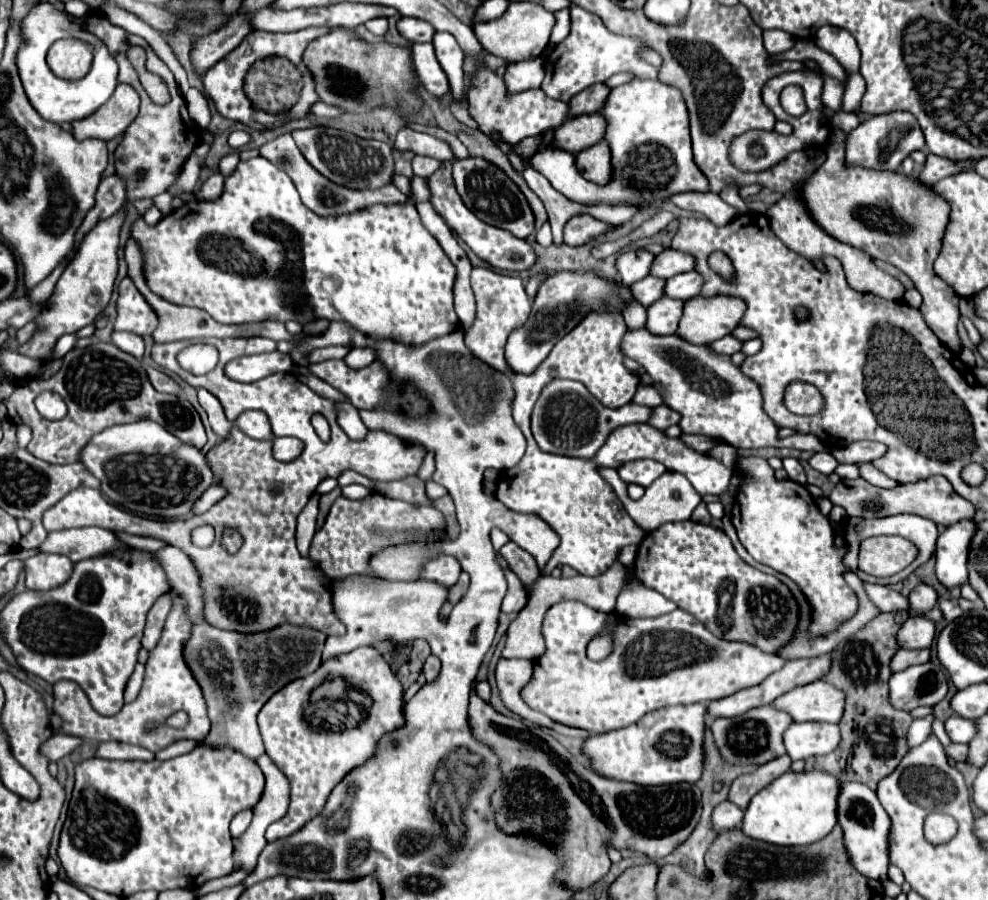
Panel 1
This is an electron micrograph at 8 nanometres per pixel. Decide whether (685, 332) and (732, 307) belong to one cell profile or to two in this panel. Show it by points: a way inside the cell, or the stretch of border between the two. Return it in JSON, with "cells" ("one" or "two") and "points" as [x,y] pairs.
{"cells":"one","points":[[709,321]]}

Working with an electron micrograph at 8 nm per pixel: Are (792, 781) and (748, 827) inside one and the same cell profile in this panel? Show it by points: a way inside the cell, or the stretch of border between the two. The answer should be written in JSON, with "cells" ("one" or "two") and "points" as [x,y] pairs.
{"cells":"one","points":[[780,809]]}

